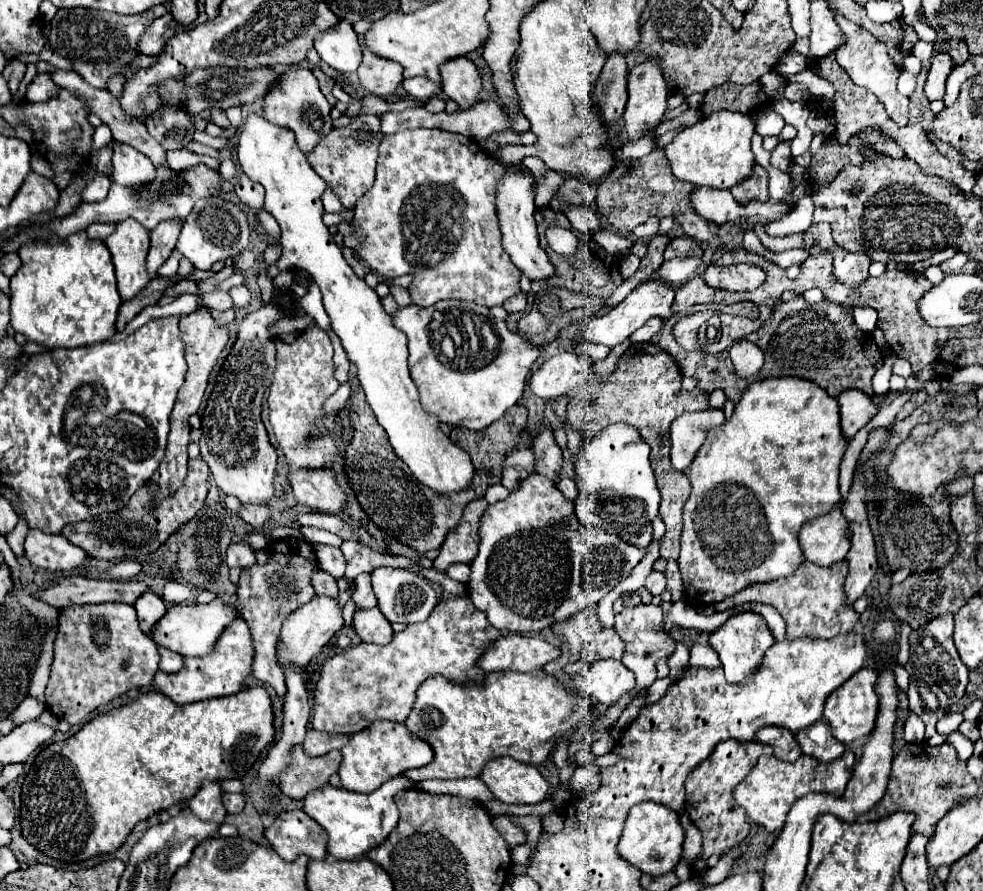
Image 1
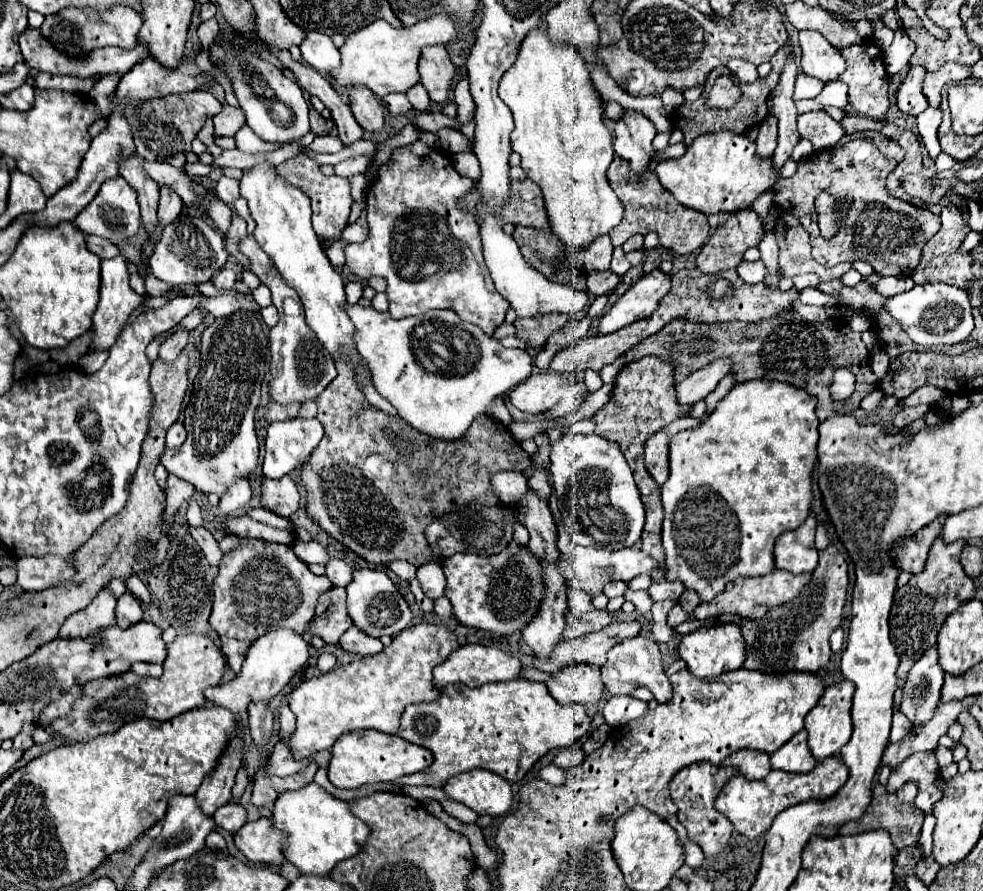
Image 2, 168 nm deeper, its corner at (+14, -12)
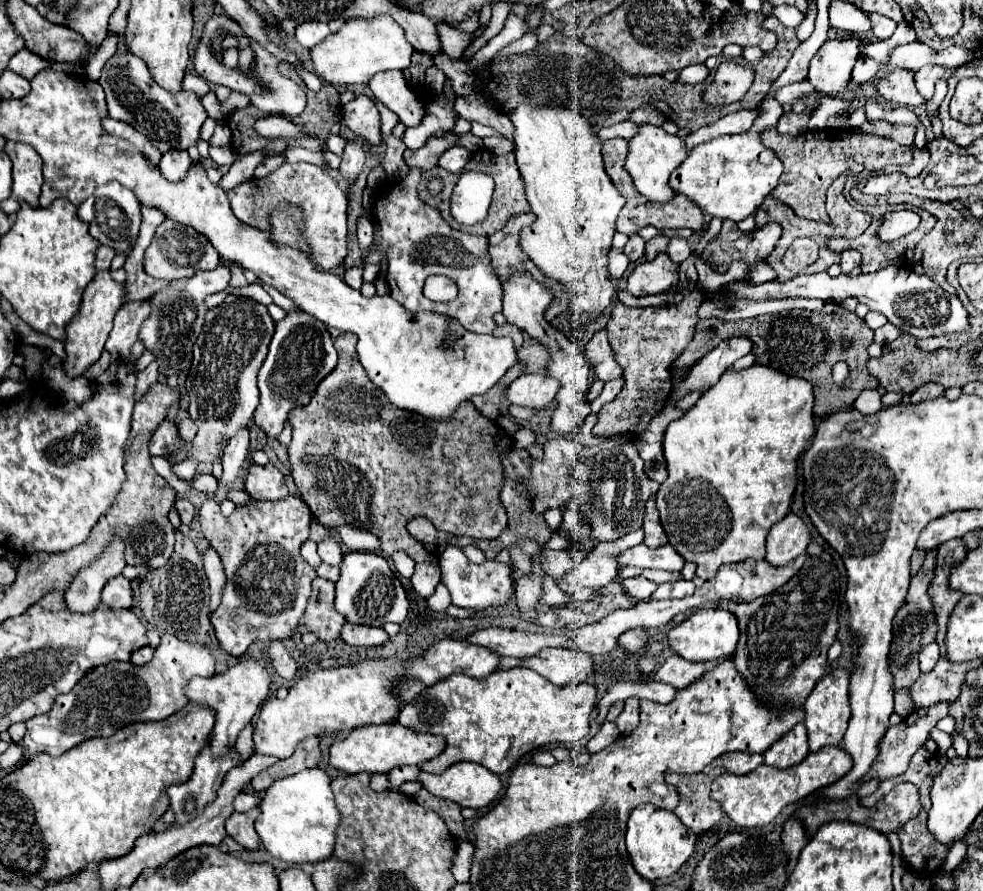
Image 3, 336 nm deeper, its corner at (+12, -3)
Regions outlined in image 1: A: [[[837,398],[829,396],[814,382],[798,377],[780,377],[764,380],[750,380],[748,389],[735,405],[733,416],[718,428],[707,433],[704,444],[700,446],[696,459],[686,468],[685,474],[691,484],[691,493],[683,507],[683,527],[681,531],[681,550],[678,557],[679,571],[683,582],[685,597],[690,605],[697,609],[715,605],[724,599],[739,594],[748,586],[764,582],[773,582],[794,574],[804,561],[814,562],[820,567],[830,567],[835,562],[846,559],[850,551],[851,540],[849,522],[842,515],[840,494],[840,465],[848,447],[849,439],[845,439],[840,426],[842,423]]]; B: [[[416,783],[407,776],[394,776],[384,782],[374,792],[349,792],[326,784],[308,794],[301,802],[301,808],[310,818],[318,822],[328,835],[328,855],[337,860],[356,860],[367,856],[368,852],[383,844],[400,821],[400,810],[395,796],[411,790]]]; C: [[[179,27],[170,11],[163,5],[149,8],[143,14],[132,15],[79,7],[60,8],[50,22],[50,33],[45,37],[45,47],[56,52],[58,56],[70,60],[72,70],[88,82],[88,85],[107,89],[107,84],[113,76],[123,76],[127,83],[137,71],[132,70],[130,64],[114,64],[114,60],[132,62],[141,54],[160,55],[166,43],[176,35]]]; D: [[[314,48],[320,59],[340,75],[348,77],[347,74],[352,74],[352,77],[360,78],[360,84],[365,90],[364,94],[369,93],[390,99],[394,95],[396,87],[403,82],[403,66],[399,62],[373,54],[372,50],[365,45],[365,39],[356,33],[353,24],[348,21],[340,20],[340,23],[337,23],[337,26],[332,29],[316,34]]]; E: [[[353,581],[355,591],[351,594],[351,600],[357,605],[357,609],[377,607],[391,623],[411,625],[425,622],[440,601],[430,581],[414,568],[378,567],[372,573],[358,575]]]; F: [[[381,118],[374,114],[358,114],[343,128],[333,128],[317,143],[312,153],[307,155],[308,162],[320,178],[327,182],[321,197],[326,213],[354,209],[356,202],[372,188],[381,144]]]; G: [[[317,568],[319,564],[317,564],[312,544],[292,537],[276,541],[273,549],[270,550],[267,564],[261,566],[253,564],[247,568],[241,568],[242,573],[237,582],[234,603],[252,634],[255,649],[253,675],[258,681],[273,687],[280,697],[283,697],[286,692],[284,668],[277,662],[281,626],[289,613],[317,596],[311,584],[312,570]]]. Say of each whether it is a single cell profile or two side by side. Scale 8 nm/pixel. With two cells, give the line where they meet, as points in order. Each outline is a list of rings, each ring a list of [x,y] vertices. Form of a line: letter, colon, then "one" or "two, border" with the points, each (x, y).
A: two, border (838, 506), (836, 505), (828, 513), (815, 517), (799, 531), (797, 540), (805, 560)
B: one
C: two, border (168, 11), (160, 15), (139, 37), (138, 50), (141, 53)
D: two, border (360, 36), (358, 42), (362, 51), (362, 58), (355, 76)
E: two, border (371, 573), (372, 591), (375, 594), (377, 606)
F: two, border (327, 183), (331, 185), (346, 208)
G: one

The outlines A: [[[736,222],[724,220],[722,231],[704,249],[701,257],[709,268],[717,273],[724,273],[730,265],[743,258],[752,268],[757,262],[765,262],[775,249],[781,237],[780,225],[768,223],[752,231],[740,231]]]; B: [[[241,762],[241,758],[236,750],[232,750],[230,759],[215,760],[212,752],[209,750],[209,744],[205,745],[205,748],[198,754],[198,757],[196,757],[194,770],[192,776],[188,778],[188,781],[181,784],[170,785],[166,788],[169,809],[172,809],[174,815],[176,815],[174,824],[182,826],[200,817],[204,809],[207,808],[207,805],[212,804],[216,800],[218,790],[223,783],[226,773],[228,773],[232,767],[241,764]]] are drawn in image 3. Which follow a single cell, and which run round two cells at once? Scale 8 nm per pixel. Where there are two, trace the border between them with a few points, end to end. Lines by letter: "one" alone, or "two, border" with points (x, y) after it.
A: one
B: one

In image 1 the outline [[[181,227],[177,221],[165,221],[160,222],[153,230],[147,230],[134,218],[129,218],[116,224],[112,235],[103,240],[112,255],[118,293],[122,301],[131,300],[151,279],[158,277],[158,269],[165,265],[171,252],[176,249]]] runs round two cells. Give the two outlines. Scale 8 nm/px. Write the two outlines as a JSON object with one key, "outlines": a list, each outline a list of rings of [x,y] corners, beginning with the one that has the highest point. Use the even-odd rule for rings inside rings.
{"outlines":[[[[134,218],[124,219],[103,241],[112,255],[118,293],[122,301],[131,300],[151,280],[146,265],[150,231]]],[[[165,221],[149,230],[150,248],[146,265],[150,279],[158,277],[158,269],[165,265],[171,252],[176,249],[181,227],[177,221]]]]}

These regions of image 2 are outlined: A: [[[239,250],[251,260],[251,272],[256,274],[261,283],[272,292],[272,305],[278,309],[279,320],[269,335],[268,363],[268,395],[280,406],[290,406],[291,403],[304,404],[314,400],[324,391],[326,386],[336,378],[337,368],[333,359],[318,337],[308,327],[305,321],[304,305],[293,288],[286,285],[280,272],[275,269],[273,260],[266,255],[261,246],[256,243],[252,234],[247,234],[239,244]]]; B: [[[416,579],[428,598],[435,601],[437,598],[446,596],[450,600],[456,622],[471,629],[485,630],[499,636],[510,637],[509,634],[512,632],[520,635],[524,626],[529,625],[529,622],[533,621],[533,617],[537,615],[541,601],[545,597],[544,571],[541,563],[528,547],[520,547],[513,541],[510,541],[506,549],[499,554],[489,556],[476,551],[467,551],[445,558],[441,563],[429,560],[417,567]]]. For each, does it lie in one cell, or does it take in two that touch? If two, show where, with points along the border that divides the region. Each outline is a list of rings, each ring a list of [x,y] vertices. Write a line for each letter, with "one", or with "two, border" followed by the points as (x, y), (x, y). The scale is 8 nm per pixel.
A: one
B: two, border (441, 563), (446, 580), (443, 591), (444, 595)

